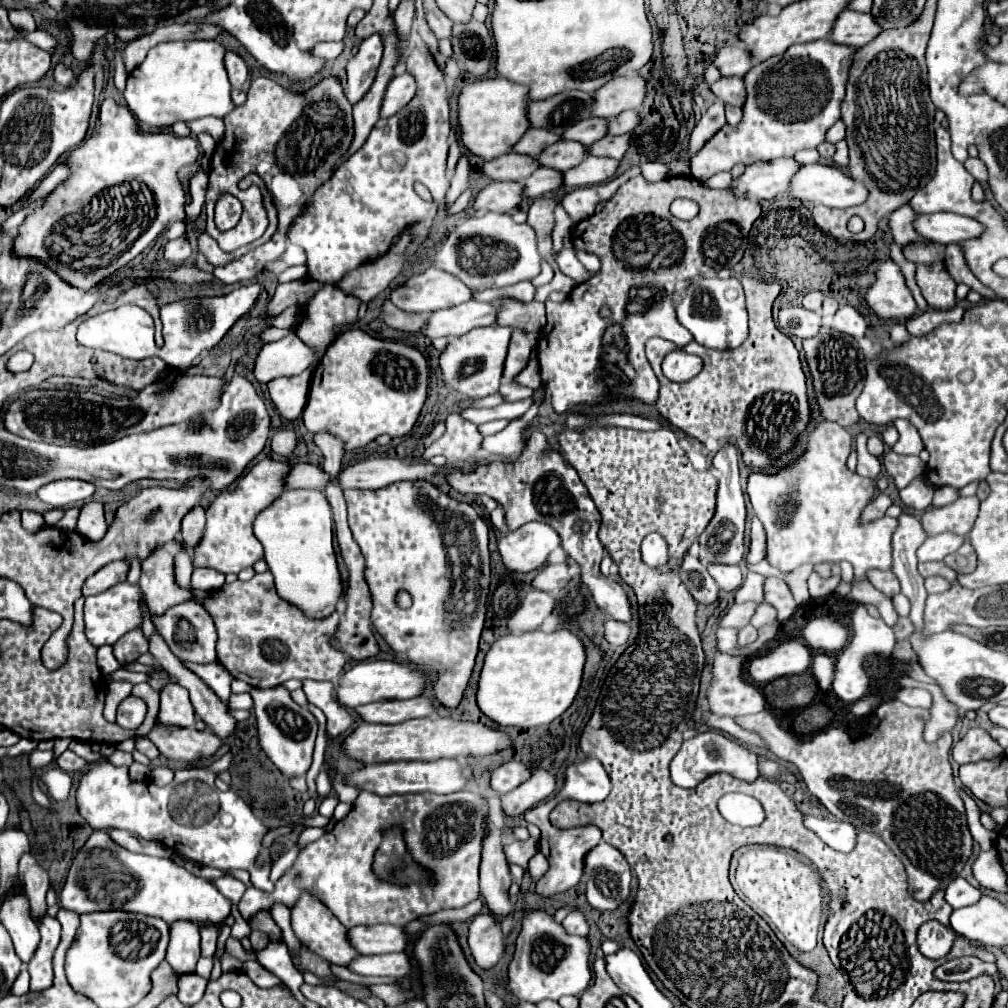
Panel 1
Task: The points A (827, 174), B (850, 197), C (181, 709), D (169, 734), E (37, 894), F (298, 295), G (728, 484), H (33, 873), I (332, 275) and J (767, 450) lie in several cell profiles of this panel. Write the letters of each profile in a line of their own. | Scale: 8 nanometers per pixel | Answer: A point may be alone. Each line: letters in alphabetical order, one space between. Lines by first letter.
A B
C
D
E H
F
G
I
J

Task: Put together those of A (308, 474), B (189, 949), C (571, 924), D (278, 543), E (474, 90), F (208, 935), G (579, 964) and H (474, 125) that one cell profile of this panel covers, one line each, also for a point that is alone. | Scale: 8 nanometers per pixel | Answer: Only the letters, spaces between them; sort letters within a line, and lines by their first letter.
A
B
C
D
E H
F
G

